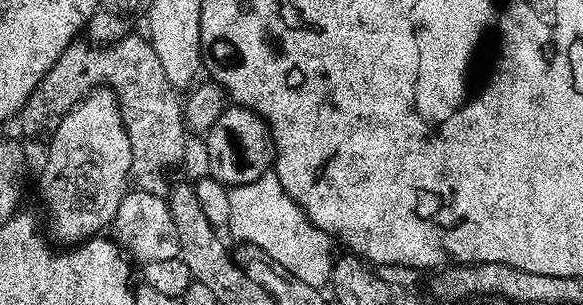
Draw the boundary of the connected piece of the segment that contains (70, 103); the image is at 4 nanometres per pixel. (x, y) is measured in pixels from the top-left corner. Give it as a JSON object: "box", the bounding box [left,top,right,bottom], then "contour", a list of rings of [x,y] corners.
{"box":[19,33,187,196],"contour":[[[130,33],[119,41],[104,45],[90,46],[85,41],[74,41],[61,54],[59,59],[47,69],[47,73],[41,78],[39,85],[31,93],[31,97],[27,97],[27,101],[21,106],[19,120],[21,119],[21,131],[23,134],[48,136],[59,125],[61,117],[68,113],[81,99],[85,99],[99,87],[108,87],[117,96],[117,104],[121,107],[123,125],[127,129],[131,157],[133,158],[131,175],[135,180],[136,186],[140,190],[152,191],[155,195],[164,196],[167,191],[165,170],[168,167],[179,166],[185,159],[187,128],[185,126],[183,99],[167,81],[167,73],[163,73],[163,65],[159,61],[152,43],[149,42],[144,34],[137,34]]]}

